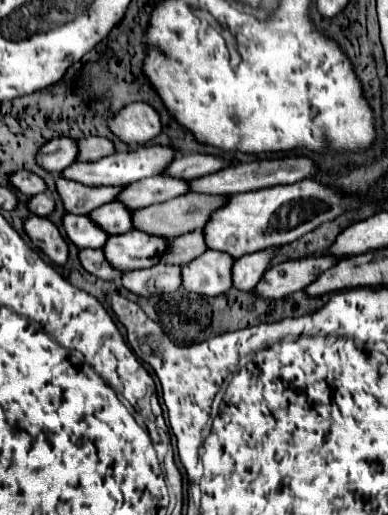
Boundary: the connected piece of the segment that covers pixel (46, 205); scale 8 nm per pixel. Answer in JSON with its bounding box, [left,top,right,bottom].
[27,193,55,217]

